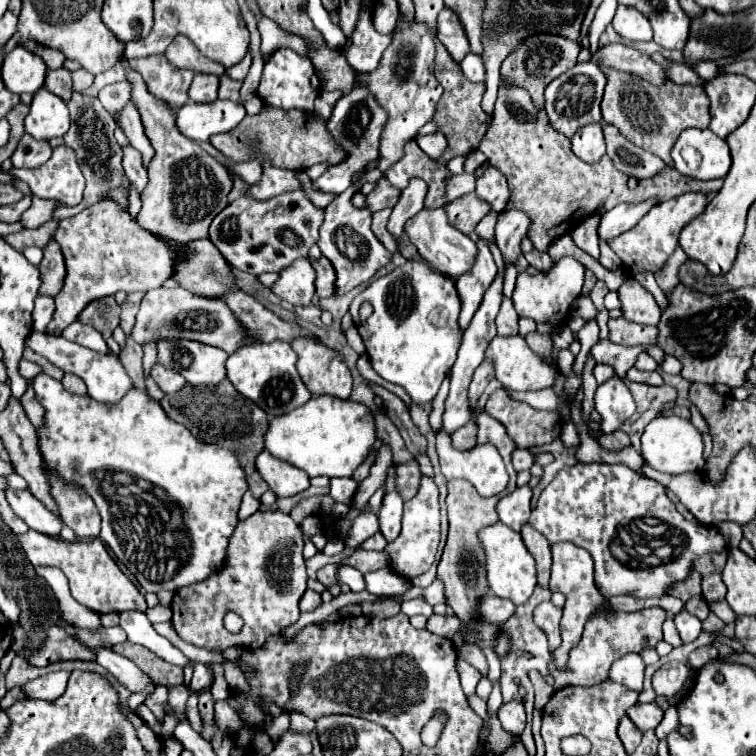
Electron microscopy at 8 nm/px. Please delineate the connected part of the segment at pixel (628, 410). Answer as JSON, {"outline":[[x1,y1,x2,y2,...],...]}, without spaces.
{"outline":[[612,377,604,385,600,385,596,389,594,403,596,403,596,411,602,417,600,431,604,435,620,429,620,425,636,411,632,393,628,391,628,387,620,377]]}

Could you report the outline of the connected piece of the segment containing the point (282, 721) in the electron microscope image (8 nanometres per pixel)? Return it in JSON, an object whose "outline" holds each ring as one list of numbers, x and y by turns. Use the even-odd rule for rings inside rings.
{"outline":[[282,709,282,715,276,721,270,721,270,725,268,725,270,739,276,743,278,737,280,737,280,733,288,731,288,727,290,727,290,711,288,709]]}

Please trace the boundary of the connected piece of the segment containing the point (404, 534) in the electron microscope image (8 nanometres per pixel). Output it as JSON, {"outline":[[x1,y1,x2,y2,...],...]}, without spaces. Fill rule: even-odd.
{"outline":[[422,477,422,485,418,495,412,501,404,503,404,519,400,535,386,545,386,553,390,557,390,567,404,579,414,579,426,573,436,557,436,549,440,543,440,505,438,505,438,487,434,479]]}

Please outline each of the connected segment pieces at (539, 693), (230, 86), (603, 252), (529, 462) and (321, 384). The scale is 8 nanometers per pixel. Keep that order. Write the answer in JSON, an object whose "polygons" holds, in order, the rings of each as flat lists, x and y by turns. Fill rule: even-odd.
{"polygons":[[[530,671,528,677,530,677,530,681,532,681,534,689,536,689,536,703,534,703,534,707,540,707,540,709,542,709,542,707,550,701,550,697,552,697,554,691,552,691,550,685,544,683,544,679,540,677,538,671]],[[224,73,220,77,220,89,218,89,218,97,220,99,230,99,230,101,236,101,238,103,238,91,240,91,242,83,240,81,234,81,228,77,228,73]],[[600,241,600,263,610,269,610,271,616,271,616,269,622,269,622,261,618,259,618,255,610,249,608,243]],[[516,449,512,453,512,465,516,471,528,471,534,465,534,455,528,449]],[[296,337,292,349,298,353,298,373,312,395,334,395,348,399,352,391,352,375,344,357,312,337]]]}

